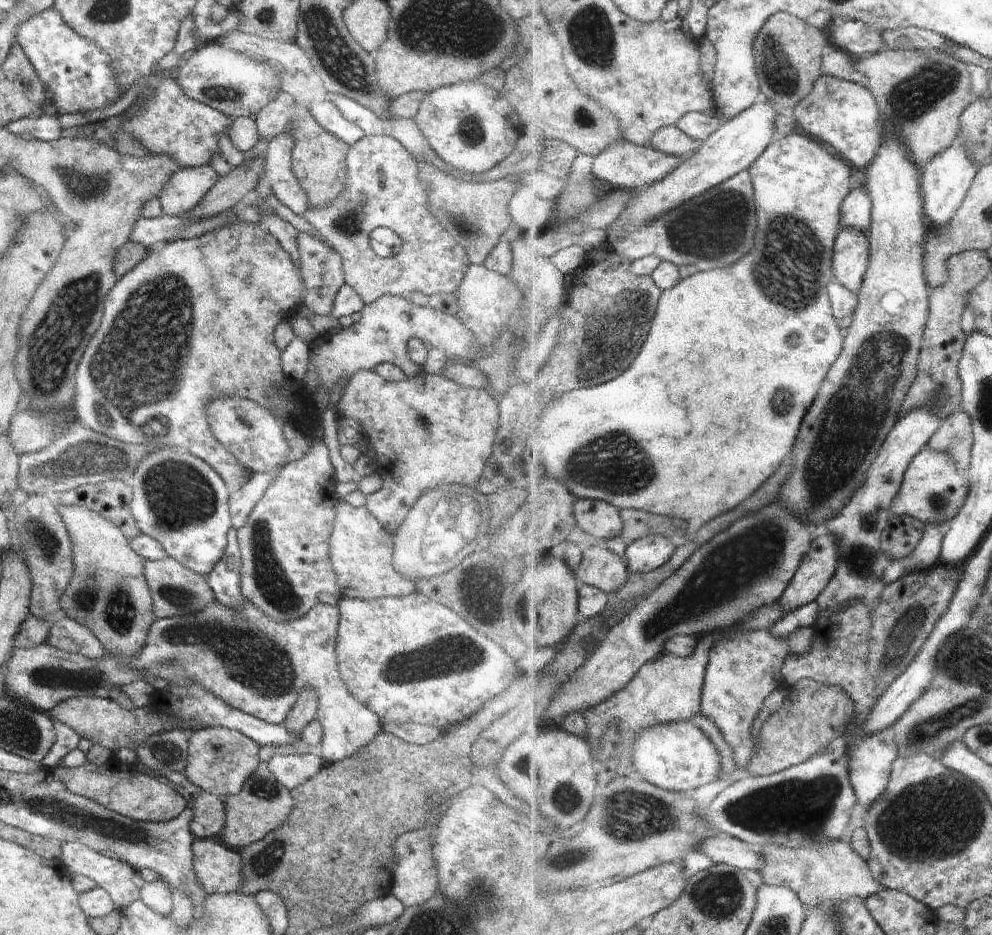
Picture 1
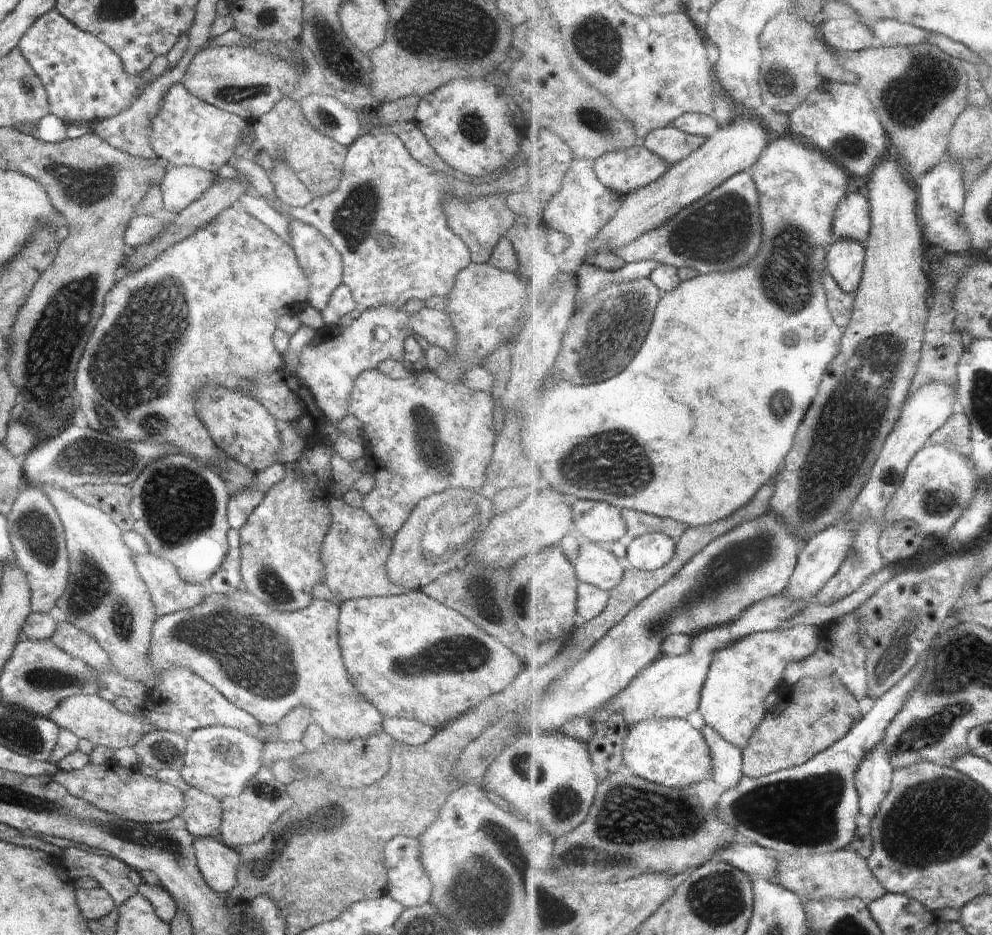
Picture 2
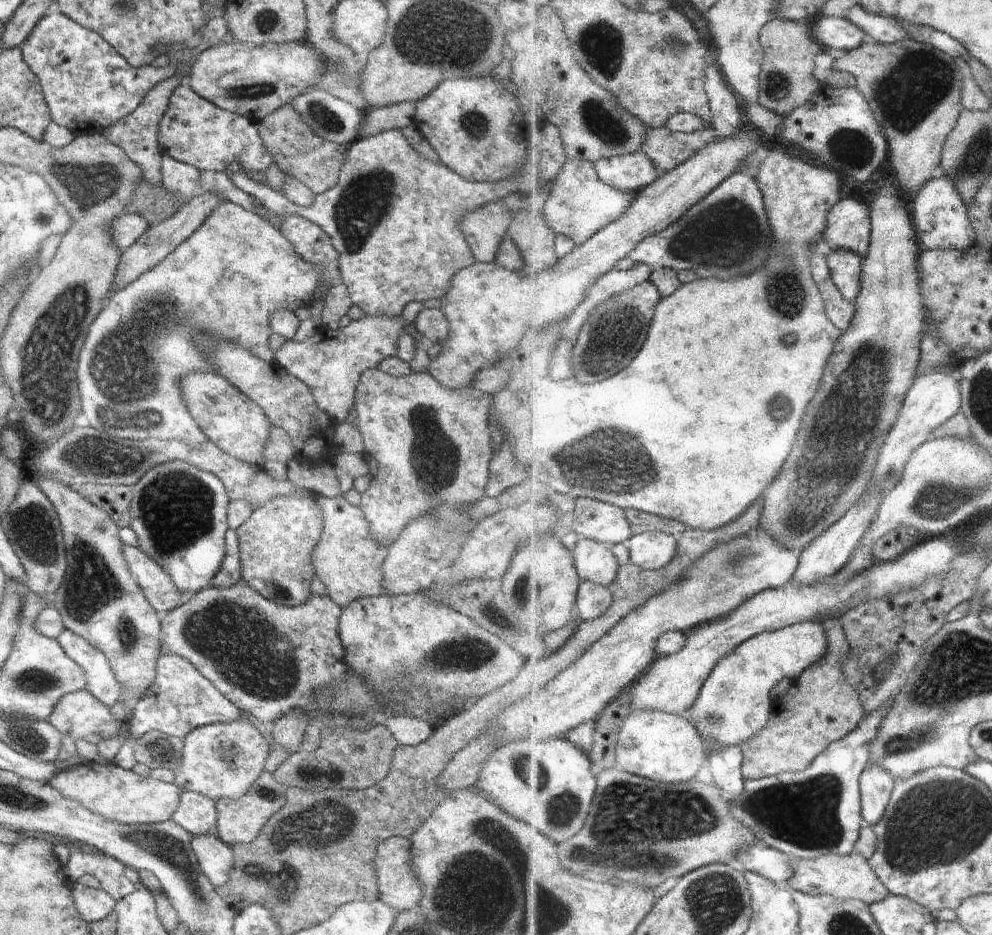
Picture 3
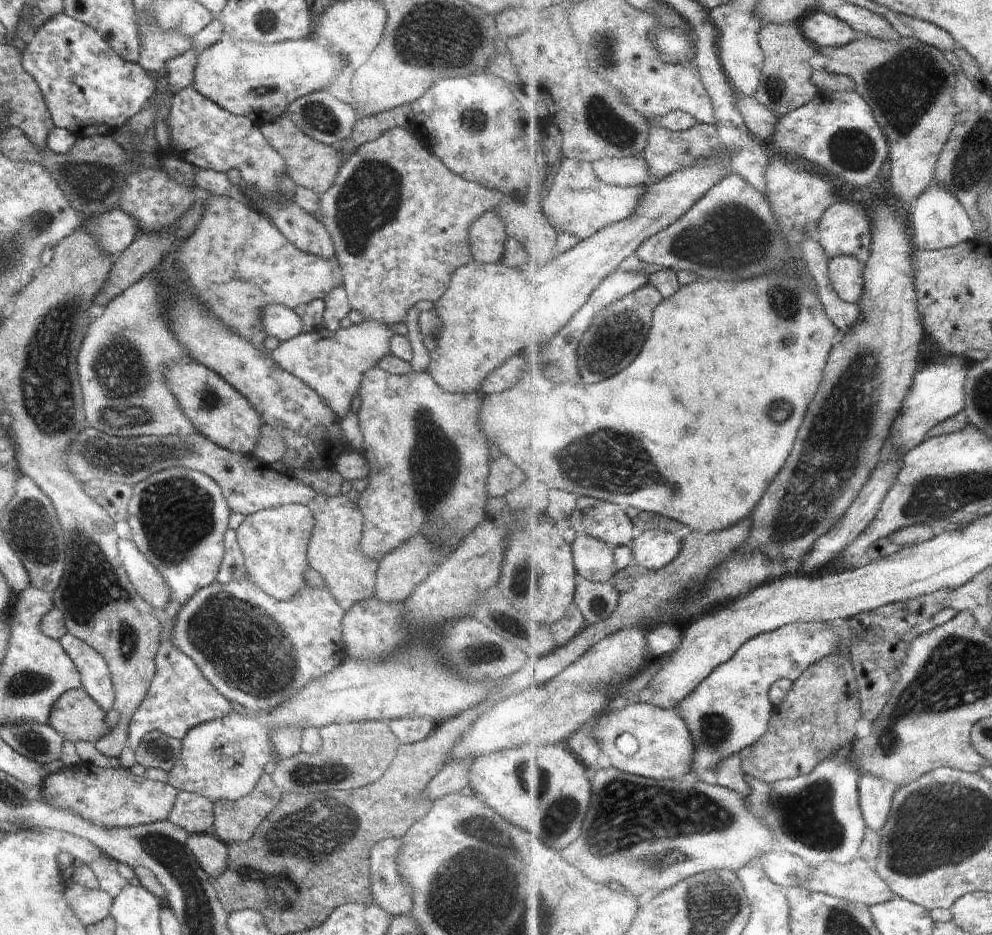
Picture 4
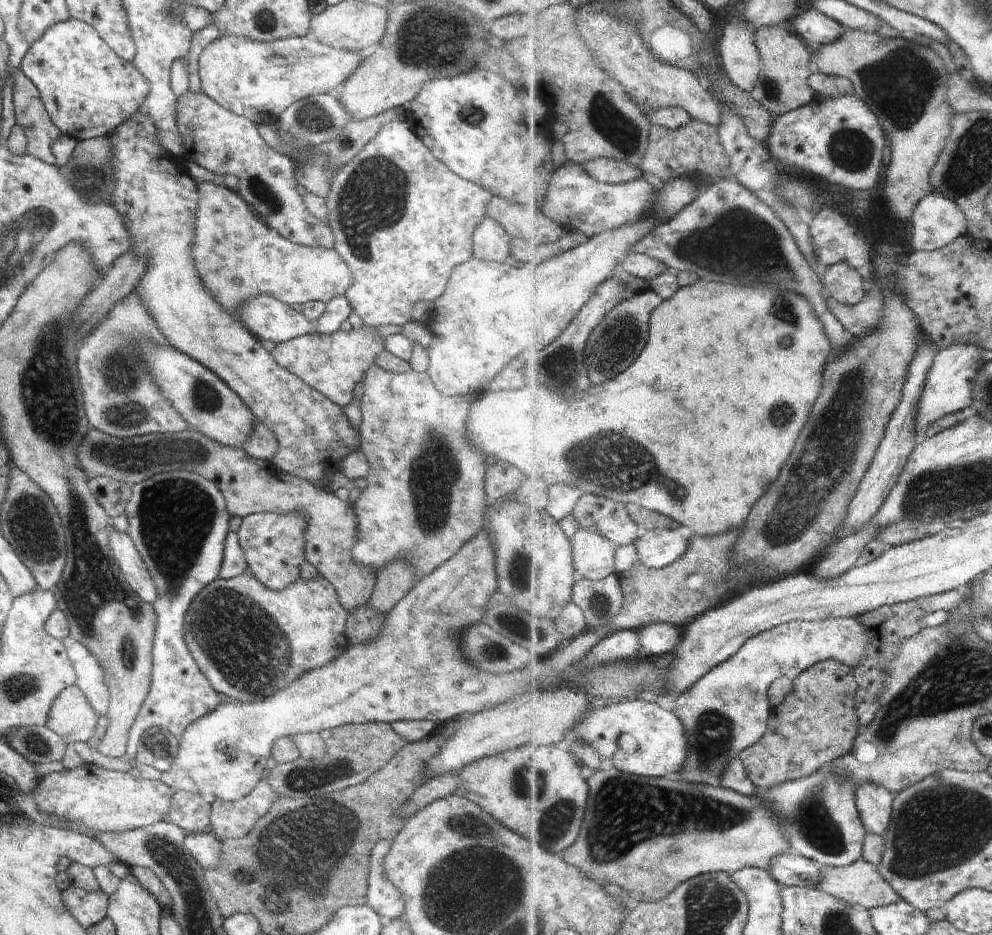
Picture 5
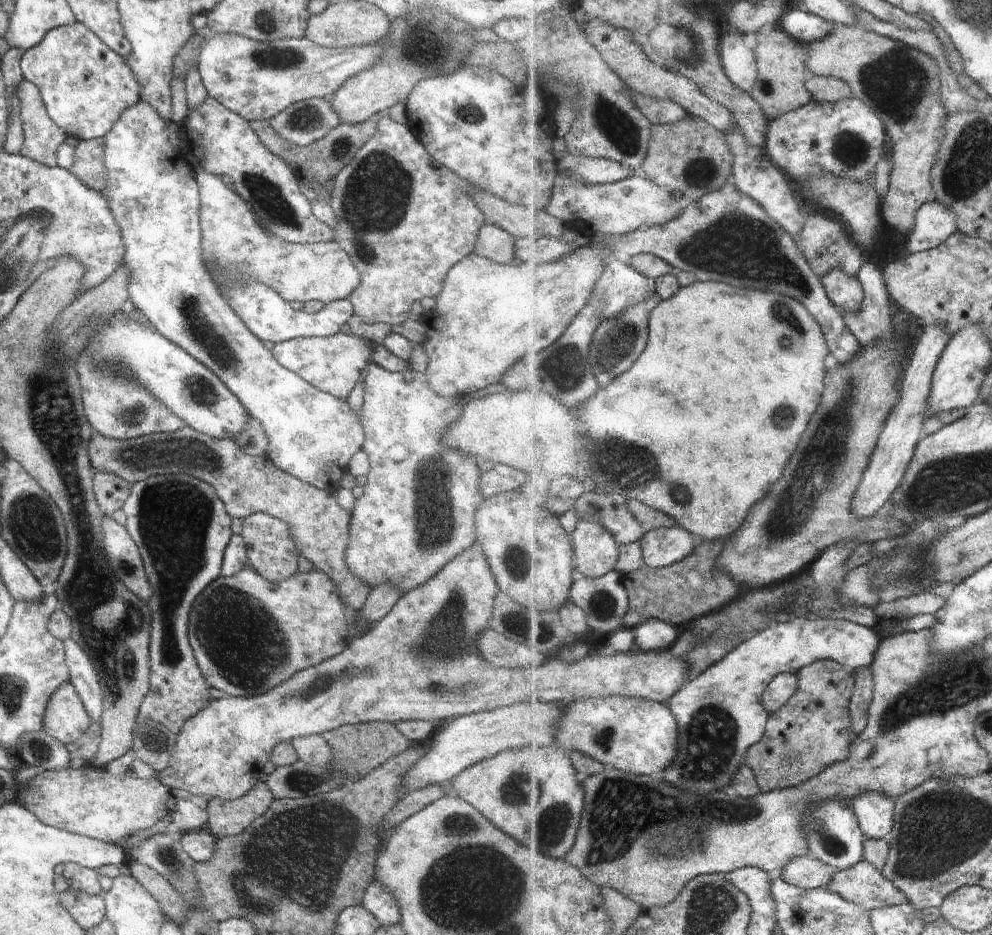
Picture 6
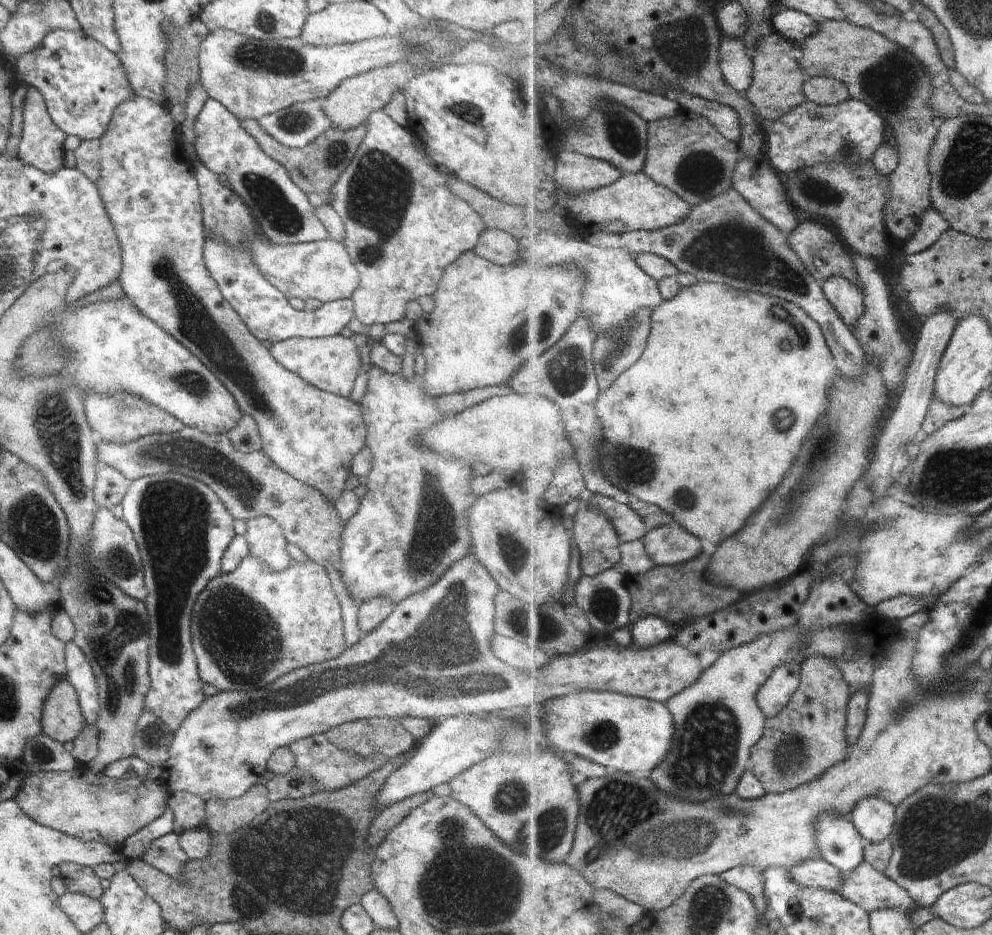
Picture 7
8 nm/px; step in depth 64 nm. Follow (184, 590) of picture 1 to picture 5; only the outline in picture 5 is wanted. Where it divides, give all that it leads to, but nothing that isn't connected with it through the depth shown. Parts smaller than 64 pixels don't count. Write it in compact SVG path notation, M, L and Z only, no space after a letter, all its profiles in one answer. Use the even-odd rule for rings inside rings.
M112 529L110 532L110 546L114 552L114 560L120 566L120 572L130 588L148 604L154 604L158 600L156 584L150 576L150 570L146 568L144 560L132 539L127 534Z

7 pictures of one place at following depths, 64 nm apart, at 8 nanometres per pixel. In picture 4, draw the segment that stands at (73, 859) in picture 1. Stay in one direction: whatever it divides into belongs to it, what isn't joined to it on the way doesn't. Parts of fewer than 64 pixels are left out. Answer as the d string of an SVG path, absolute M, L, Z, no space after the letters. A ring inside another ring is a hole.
M101 855L98 860L90 864L84 864L84 862L76 859L70 867L76 870L76 868L80 868L80 866L88 866L96 875L100 884L99 888L107 892L112 898L116 898L126 886L130 886L128 881L120 876L116 865L117 862L114 859L106 855Z

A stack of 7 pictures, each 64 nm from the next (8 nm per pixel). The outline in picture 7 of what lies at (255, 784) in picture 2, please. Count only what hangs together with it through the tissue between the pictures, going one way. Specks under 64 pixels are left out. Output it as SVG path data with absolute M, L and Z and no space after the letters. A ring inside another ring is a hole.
M252 786L242 798L225 801L207 799L204 825L210 833L234 834L242 826L248 826L246 822L250 822L254 816L262 814L266 808L268 808L266 788Z

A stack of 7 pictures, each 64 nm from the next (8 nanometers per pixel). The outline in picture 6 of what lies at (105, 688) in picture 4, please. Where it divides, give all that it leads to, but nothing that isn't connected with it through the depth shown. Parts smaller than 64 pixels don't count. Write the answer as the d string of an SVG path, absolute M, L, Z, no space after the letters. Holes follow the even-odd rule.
M66 639L64 644L66 664L70 670L70 683L76 688L92 721L100 721L104 710L104 694L94 664L74 640Z

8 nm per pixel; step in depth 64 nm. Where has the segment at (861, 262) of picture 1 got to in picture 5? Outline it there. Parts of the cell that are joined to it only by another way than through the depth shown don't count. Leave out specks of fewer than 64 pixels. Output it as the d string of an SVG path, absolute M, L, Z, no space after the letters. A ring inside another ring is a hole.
M838 262L830 266L825 270L822 279L830 296L840 303L854 306L866 298L865 276L858 271L858 268L850 266L848 262Z

